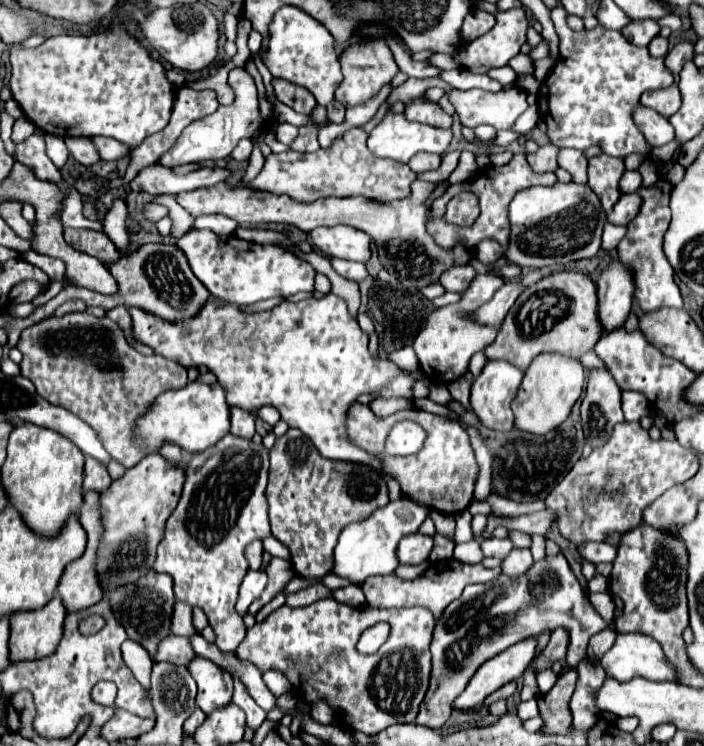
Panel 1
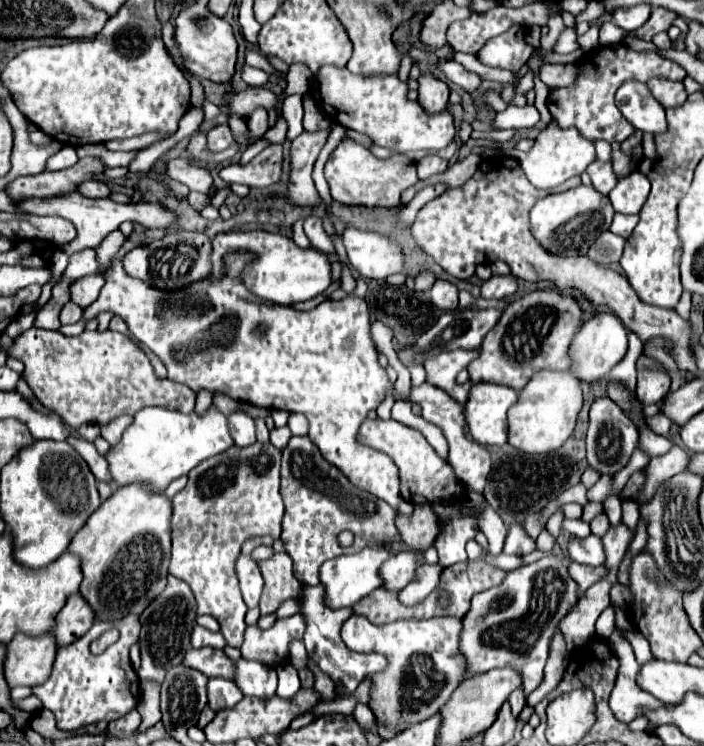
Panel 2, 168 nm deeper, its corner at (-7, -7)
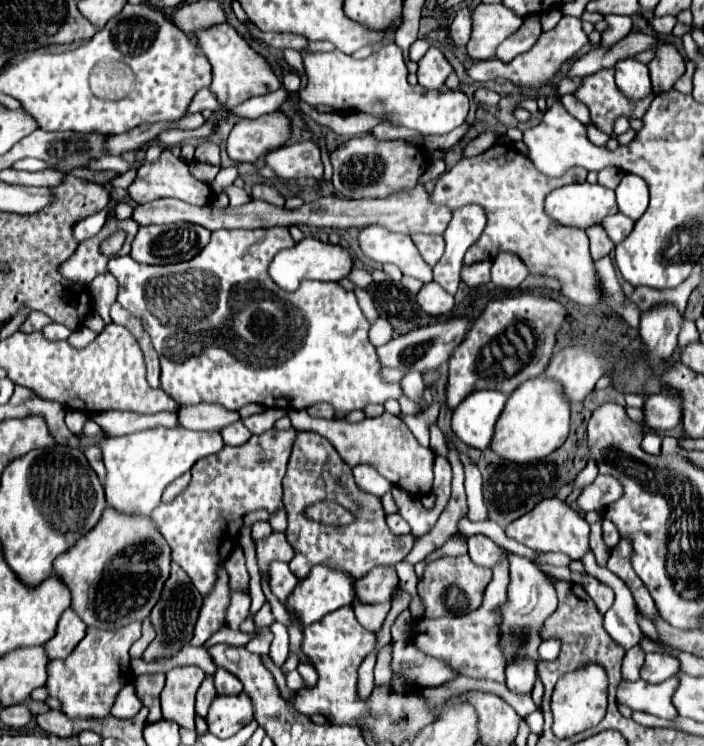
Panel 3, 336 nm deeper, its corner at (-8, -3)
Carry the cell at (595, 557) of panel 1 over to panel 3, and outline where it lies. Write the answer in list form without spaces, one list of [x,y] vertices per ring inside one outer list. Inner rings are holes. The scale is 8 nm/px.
[[[551,497],[543,499],[533,507],[533,511],[525,513],[523,517],[515,519],[507,529],[507,537],[535,549],[541,553],[565,553],[571,559],[581,559],[585,551],[589,549],[589,523],[583,519],[583,515],[567,505],[567,501]]]

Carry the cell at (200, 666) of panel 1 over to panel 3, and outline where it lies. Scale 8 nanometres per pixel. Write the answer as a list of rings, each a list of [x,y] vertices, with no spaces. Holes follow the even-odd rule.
[[[217,669],[215,673],[215,689],[219,695],[237,695],[243,691],[241,687],[241,681],[229,673],[227,669]]]

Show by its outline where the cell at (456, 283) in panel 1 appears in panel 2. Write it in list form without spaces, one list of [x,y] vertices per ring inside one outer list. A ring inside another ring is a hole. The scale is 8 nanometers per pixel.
[[[436,279],[434,287],[430,289],[430,299],[432,303],[442,309],[442,311],[454,311],[458,309],[458,287],[450,281],[442,281],[442,279]]]

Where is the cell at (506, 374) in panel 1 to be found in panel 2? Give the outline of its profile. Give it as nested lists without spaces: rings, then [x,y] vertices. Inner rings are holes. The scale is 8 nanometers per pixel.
[[[476,383],[466,407],[466,423],[474,441],[482,445],[504,445],[508,441],[508,409],[518,393],[496,383]]]

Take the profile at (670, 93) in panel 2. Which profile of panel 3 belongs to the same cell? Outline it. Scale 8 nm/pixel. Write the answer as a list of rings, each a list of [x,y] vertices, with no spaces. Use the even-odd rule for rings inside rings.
[[[661,43],[655,49],[655,57],[649,63],[653,93],[665,93],[673,89],[673,83],[685,73],[685,61],[671,43]]]

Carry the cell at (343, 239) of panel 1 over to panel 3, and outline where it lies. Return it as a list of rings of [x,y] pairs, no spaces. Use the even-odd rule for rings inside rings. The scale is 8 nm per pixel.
[[[365,227],[359,233],[359,245],[363,253],[377,265],[393,263],[403,275],[415,277],[421,283],[433,281],[431,267],[419,255],[411,237],[401,233],[391,233],[383,227]]]

